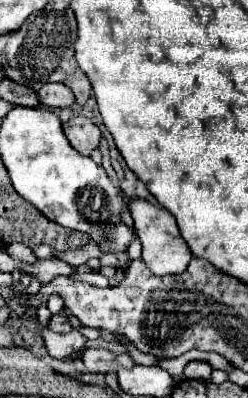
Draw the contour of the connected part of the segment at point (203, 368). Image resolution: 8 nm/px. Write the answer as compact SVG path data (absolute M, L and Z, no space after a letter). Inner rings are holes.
M204 360L188 362L188 366L184 368L184 376L188 380L208 380L210 372L212 372L212 366L208 362L204 362Z

